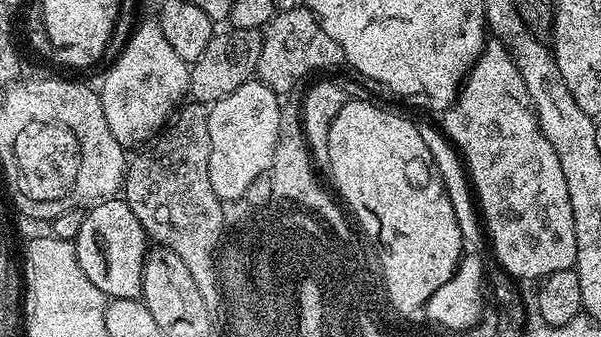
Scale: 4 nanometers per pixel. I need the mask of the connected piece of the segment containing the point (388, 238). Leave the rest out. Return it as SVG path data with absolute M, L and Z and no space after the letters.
M350 99L344 109L336 113L332 129L328 129L328 157L325 162L334 178L333 190L342 194L341 202L348 211L350 206L349 214L371 237L380 253L380 265L386 270L389 295L394 295L394 303L398 303L398 307L414 313L425 306L440 285L453 277L464 255L464 237L460 233L456 213L452 213L452 201L448 201L444 181L434 168L432 153L428 145L424 145L424 137L420 137L417 122L370 102Z

